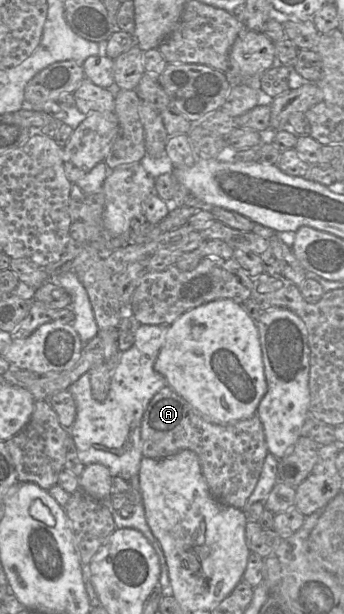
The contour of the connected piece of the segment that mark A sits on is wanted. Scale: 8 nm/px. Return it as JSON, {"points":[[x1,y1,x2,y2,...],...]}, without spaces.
{"points":[[164,386,150,400,141,420,141,448,144,457,161,459,188,449,199,458,202,473,212,495,221,503,242,509,260,477,268,448,264,428,257,414,236,423,214,424,202,419,170,386]]}

